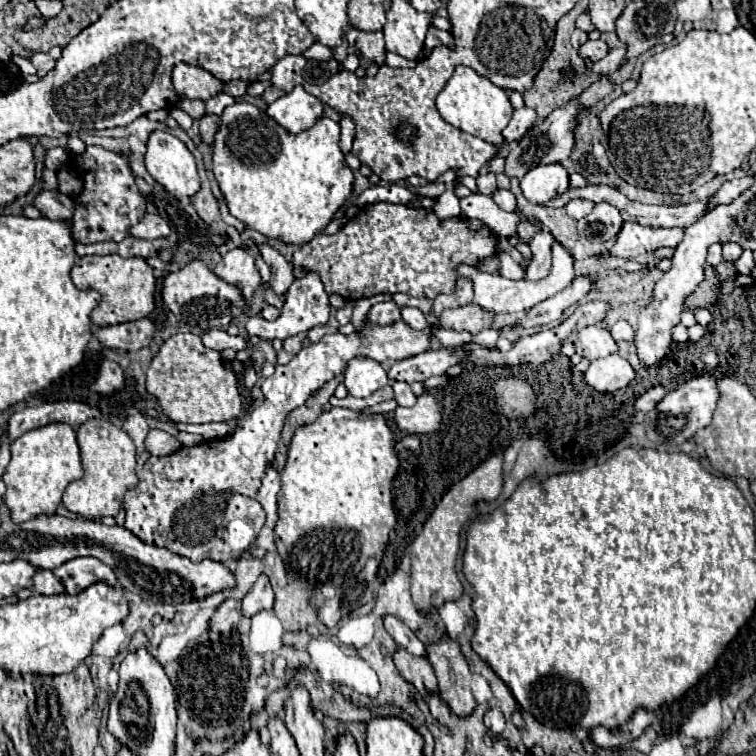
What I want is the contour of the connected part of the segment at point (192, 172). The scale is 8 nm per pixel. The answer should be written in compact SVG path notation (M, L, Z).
M153 131L147 141L145 167L149 175L175 197L193 197L199 191L195 157L169 131Z

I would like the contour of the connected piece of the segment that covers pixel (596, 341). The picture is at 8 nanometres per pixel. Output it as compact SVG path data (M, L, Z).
M591 325L581 329L575 349L581 357L591 361L591 359L599 359L599 357L607 357L609 353L615 353L617 343L613 341L611 333L603 325Z

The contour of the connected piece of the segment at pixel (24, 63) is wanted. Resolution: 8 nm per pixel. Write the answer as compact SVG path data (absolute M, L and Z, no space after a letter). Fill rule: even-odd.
M13 55L10 57L10 62L18 66L19 70L23 75L35 75L37 69L33 67L33 63L27 59L27 57L20 57L18 55Z

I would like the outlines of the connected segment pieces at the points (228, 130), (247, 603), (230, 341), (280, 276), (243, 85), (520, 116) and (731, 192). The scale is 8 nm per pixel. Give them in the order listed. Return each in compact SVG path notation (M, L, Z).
M245 101L225 107L221 113L221 125L213 141L213 171L233 217L269 239L281 237L293 245L303 245L319 235L353 189L353 171L339 149L339 123L323 117L311 129L293 135L265 111Z
M261 573L253 589L243 597L243 615L253 617L261 609L271 609L273 601L275 601L275 593L271 589L271 581L265 573Z
M209 329L201 335L203 339L203 345L209 347L209 349L215 349L215 351L223 351L223 349L235 349L235 351L241 351L241 349L247 349L247 341L243 337L231 337L227 331L223 329Z
M253 241L253 245L261 253L263 261L271 267L271 281L269 281L271 289L277 295L285 295L287 289L289 289L289 285L295 281L291 263L269 243L257 243L257 241Z
M243 79L229 81L229 83L225 83L225 85L223 85L223 93L233 95L233 97L243 97L249 85L251 85L251 81L243 81Z
M521 107L513 113L509 125L503 129L503 137L505 137L505 143L511 143L511 141L519 141L533 125L535 125L535 117L537 113L529 107Z
M753 175L727 181L727 183L713 195L713 201L715 201L715 203L731 203L733 199L737 199L737 197L739 197L745 189L749 189L751 185L753 185Z

